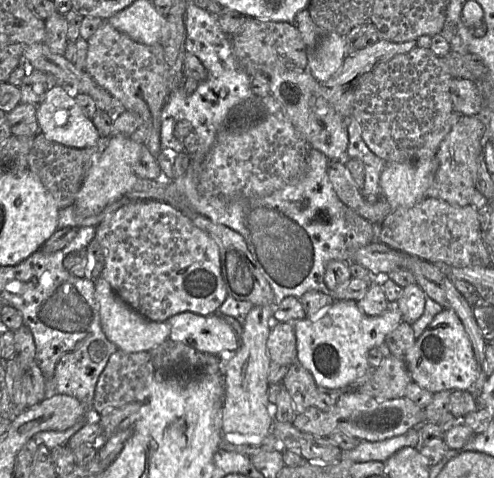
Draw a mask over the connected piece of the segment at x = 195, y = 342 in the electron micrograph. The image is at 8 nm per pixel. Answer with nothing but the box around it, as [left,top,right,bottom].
[167,312,240,356]

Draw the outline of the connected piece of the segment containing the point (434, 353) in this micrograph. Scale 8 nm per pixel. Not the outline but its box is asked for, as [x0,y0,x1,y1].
[404,308,478,393]

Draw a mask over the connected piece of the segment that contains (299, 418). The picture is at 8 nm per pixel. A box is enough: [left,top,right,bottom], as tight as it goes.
[292,389,423,441]

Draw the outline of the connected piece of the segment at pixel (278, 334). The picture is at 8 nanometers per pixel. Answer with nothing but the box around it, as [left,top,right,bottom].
[267,322,297,366]

